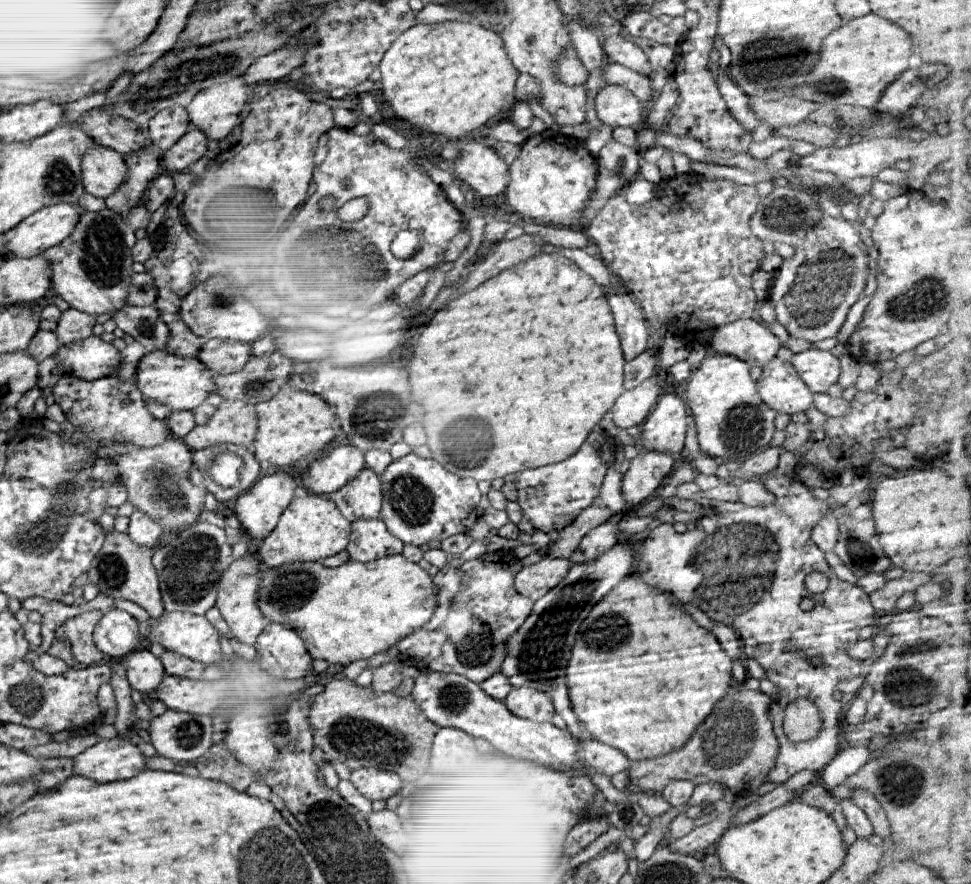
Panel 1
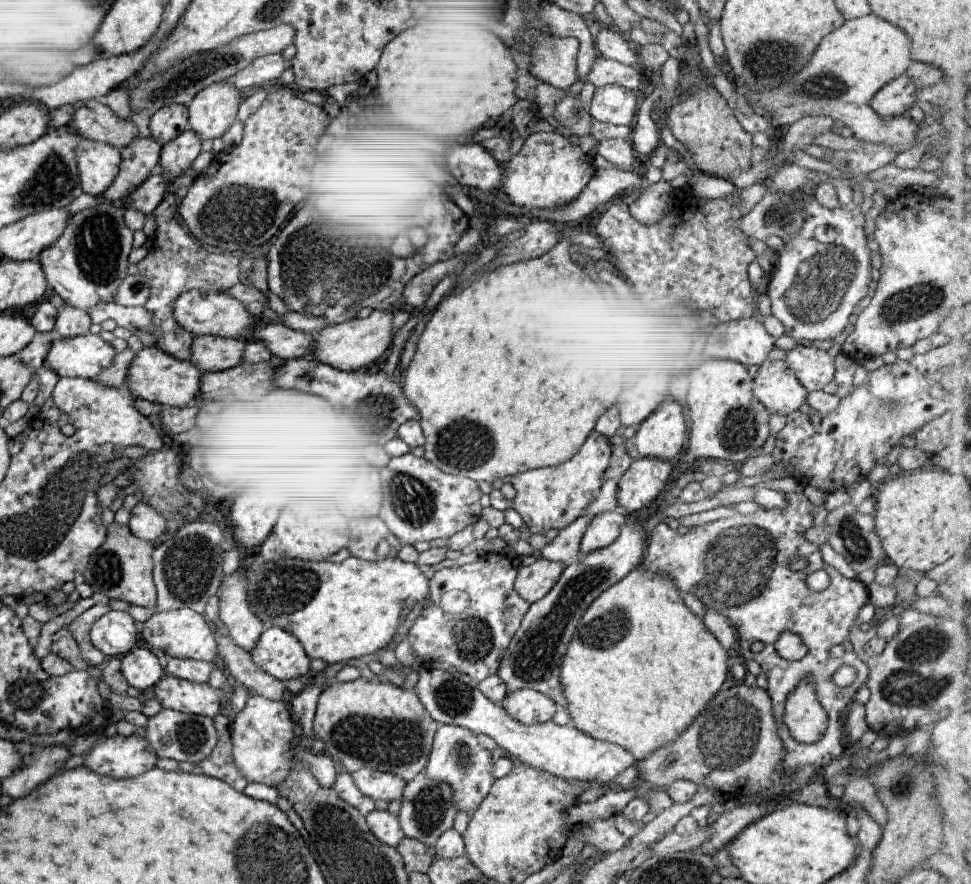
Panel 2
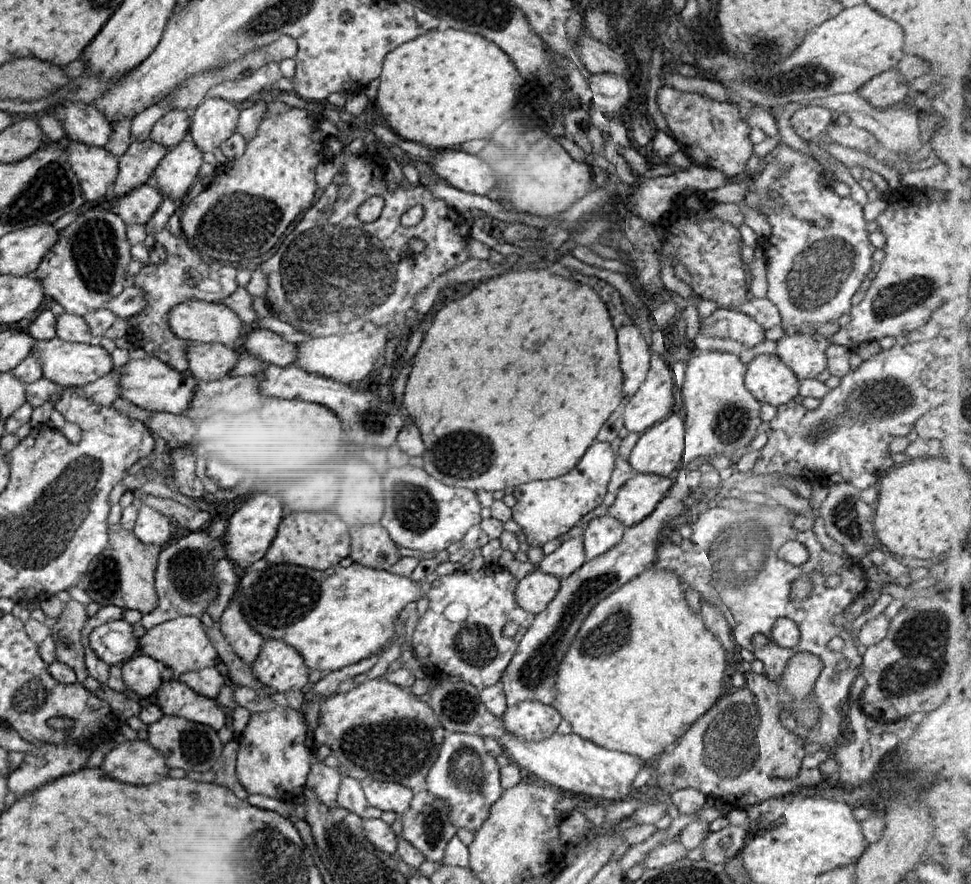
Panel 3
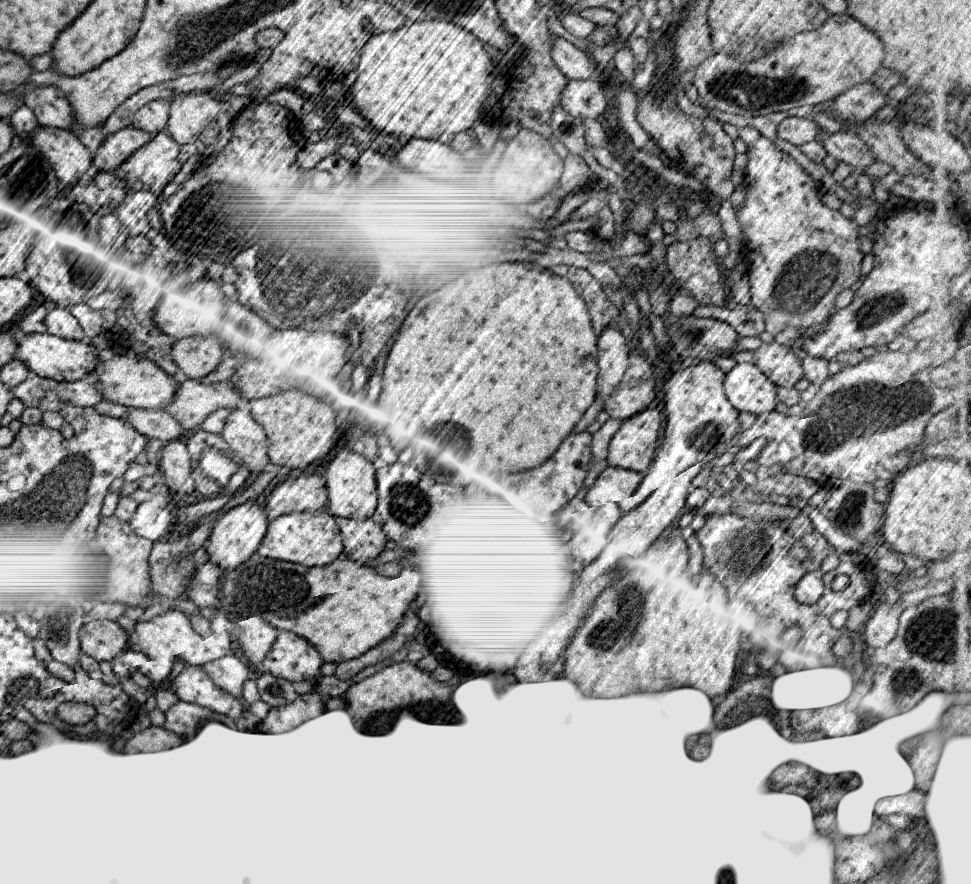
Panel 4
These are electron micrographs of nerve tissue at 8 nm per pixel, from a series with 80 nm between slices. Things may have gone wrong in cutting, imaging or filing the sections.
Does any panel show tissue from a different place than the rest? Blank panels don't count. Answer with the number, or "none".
none

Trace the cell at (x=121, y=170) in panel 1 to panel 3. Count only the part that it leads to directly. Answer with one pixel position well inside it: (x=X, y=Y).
(x=98, y=169)

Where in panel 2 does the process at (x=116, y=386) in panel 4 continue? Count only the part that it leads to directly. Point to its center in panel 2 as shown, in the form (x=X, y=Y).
(x=153, y=376)

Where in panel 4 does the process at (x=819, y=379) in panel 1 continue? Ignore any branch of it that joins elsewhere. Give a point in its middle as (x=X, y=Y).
(x=780, y=363)

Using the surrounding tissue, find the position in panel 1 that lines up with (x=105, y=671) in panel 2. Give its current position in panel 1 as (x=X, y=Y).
(x=105, y=671)

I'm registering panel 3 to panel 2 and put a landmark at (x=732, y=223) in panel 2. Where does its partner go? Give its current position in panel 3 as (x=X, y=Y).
(x=729, y=213)

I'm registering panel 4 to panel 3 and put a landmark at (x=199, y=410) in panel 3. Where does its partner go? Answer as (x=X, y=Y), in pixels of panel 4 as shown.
(x=191, y=408)

